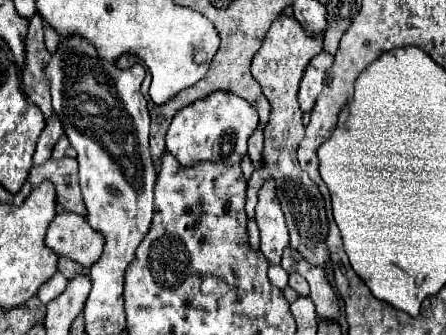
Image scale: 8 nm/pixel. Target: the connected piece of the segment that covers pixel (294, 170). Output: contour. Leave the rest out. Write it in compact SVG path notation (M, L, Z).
M279 16L277 22L271 24L259 52L251 62L251 74L261 84L263 94L271 104L271 118L265 126L265 150L263 164L257 170L275 170L273 178L277 180L277 196L281 200L291 242L289 246L297 250L309 264L325 266L329 262L329 250L325 246L325 238L329 232L325 202L319 188L311 182L311 178L301 170L295 154L297 146L305 136L305 128L301 122L301 110L297 104L299 82L311 58L315 58L323 50L323 36L311 38L303 32L301 24L291 16Z

